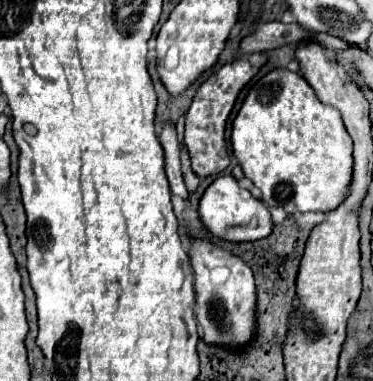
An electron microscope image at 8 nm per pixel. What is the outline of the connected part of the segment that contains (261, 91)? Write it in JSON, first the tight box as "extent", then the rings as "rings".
{"extent":[231,68,353,212],"rings":[[[285,68],[269,70],[253,88],[247,92],[241,110],[233,120],[231,130],[233,156],[243,168],[245,178],[261,192],[261,200],[273,208],[279,206],[285,212],[327,212],[337,208],[347,196],[347,186],[353,170],[353,142],[347,134],[341,114],[317,100],[313,88],[301,74],[295,74]]]}

